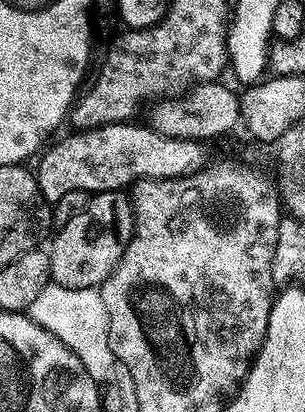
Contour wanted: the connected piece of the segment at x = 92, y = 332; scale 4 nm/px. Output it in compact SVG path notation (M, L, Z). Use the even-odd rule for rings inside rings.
M49 284L42 287L42 295L30 303L26 311L34 323L41 325L50 335L54 335L65 347L79 359L82 367L90 374L93 381L102 383L110 375L114 360L108 334L106 303L102 303L99 288L71 289L61 285Z

